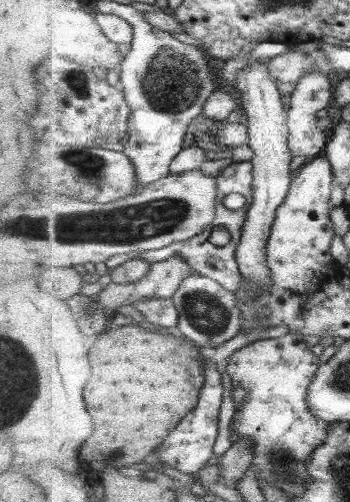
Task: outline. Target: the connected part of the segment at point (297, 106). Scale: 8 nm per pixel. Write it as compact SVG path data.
M309 73L303 77L295 93L291 96L292 101L290 105L289 113L289 133L290 133L290 149L292 155L295 157L306 157L307 163L316 157L317 155L322 155L331 139L330 133L328 131L321 131L317 127L317 111L321 109L328 110L330 104L334 99L334 87L329 83L328 75L323 75L323 73Z

